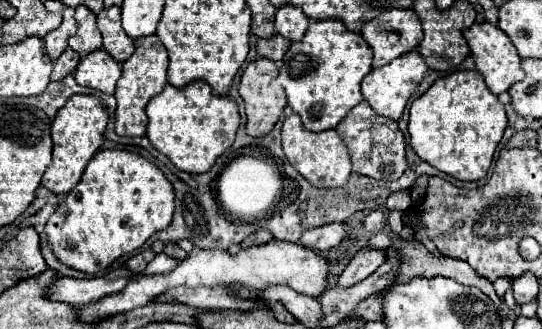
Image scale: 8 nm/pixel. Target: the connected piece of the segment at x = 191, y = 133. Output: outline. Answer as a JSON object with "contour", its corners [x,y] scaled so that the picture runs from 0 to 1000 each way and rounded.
{"contour":[[[354,246],[336,271],[306,258],[295,289],[277,301],[269,350],[269,410],[277,435],[332,520],[343,526],[380,526],[399,495],[399,483],[432,435],[443,380],[435,307],[417,289],[391,289],[391,271],[380,246]]]}

